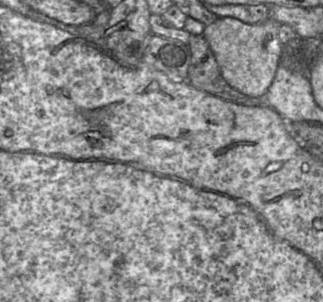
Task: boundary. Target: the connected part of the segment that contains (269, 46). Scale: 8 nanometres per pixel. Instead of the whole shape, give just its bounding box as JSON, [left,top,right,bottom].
[203,17,282,98]

